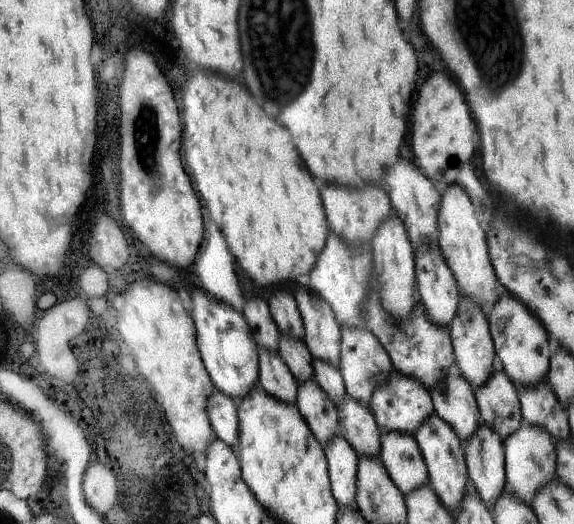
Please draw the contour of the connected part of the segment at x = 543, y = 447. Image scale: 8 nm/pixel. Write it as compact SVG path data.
M522 419L519 430L502 441L506 482L515 494L531 506L534 496L556 476L556 446L552 436L540 426L530 425Z

